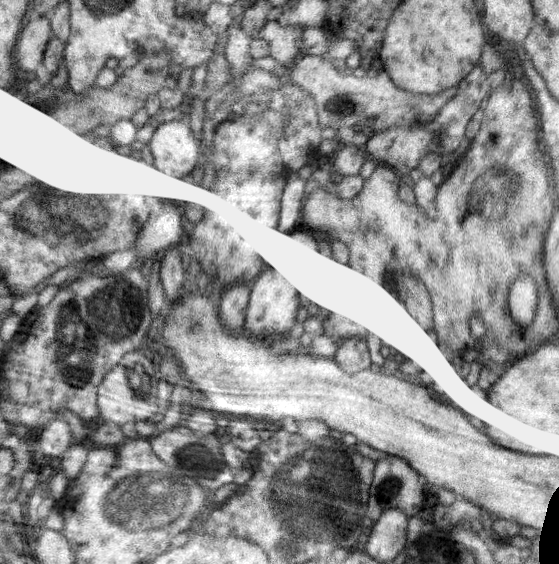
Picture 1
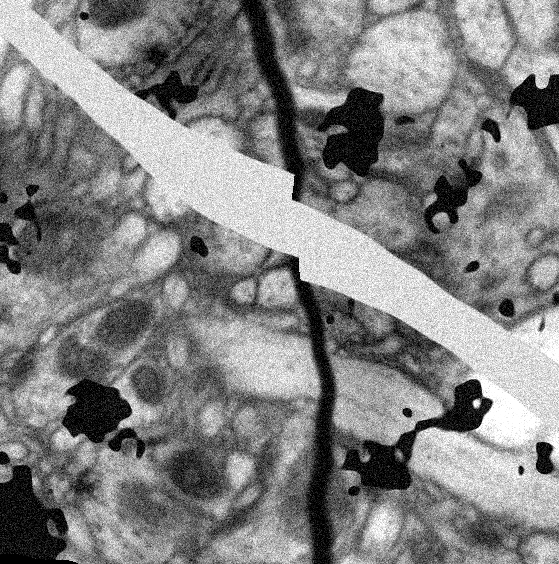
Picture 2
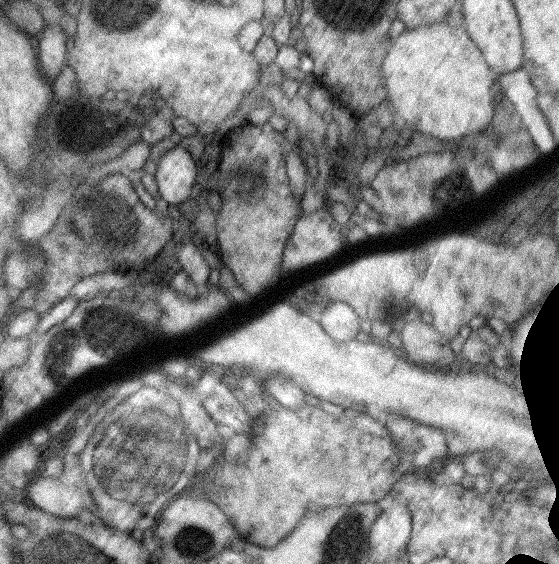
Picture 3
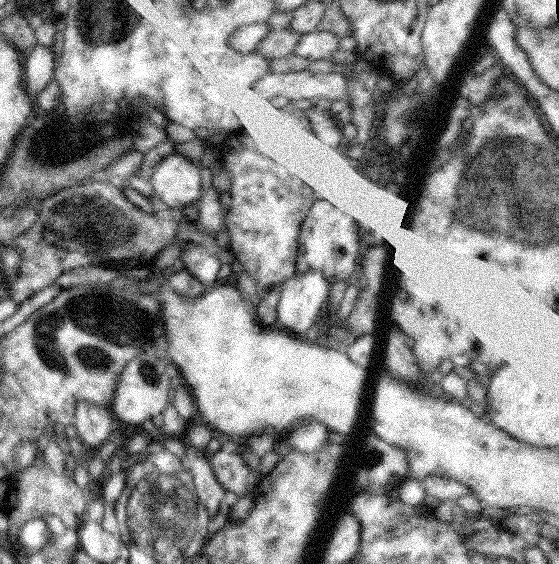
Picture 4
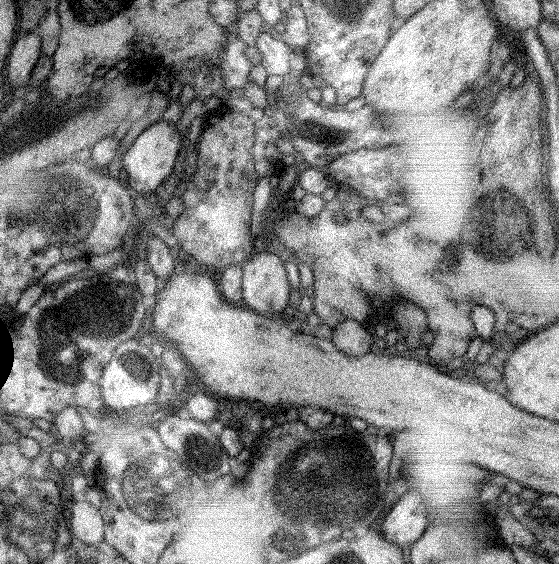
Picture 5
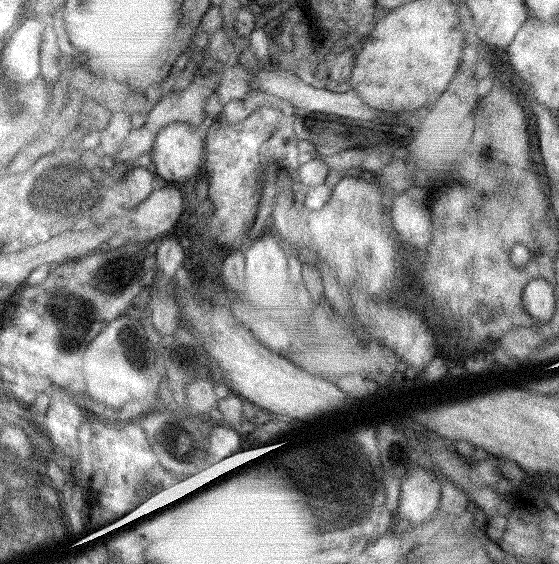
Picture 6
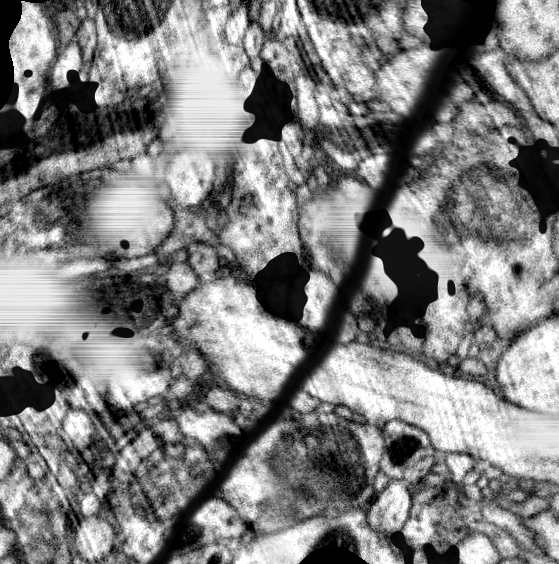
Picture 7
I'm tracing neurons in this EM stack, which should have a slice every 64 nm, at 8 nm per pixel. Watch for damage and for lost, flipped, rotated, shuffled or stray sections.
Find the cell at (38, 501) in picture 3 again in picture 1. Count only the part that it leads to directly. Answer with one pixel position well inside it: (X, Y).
(50, 550)

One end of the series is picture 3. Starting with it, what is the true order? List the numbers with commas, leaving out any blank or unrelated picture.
3, 4, 7, 5, 1, 2, 6

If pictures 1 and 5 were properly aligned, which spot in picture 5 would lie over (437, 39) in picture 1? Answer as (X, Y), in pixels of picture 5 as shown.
(434, 54)

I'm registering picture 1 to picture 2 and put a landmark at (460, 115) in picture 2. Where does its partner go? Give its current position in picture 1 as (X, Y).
(469, 94)

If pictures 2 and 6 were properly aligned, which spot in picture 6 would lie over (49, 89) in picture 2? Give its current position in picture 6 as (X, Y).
(63, 42)

